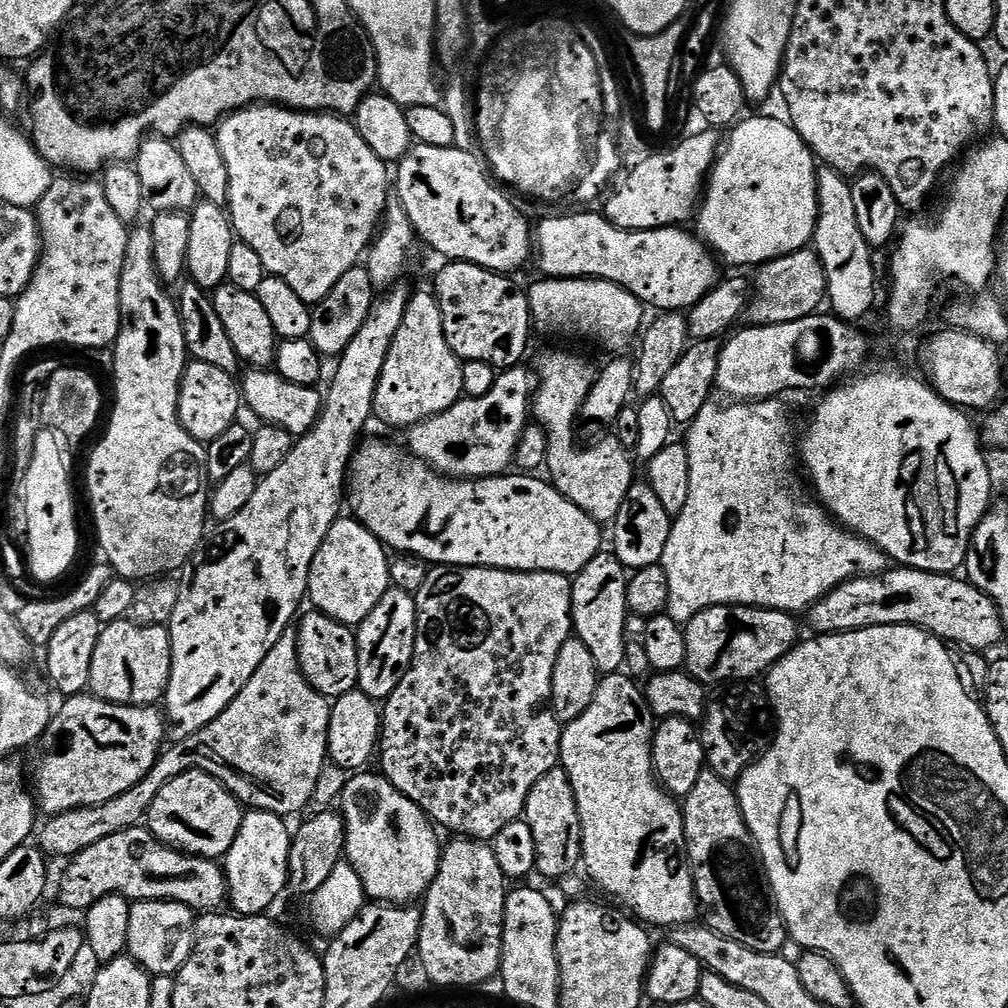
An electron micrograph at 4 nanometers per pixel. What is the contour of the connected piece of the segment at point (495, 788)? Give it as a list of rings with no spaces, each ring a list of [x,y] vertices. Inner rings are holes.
[[[436,566],[429,571],[426,582],[422,582],[422,586],[414,595],[416,598],[416,641],[414,642],[412,665],[408,667],[408,673],[404,675],[402,682],[398,682],[398,686],[382,704],[382,727],[378,745],[379,771],[399,792],[406,794],[406,798],[413,800],[428,815],[428,819],[439,825],[441,829],[449,828],[452,834],[459,834],[461,837],[473,840],[491,842],[496,839],[496,835],[501,830],[505,829],[506,826],[510,826],[510,822],[523,817],[524,807],[528,802],[530,790],[534,790],[534,782],[538,782],[538,778],[542,778],[542,774],[546,774],[560,763],[562,725],[559,718],[552,713],[552,679],[554,678],[554,662],[558,662],[558,650],[562,650],[562,646],[574,632],[572,627],[572,580],[567,576],[554,574],[553,572],[505,572],[503,568],[450,568],[447,566]]]

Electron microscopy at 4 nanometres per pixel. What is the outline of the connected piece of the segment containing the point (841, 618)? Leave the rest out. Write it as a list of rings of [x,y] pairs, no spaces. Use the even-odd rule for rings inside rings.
[[[889,567],[877,576],[855,576],[839,584],[817,604],[807,609],[808,624],[816,634],[853,632],[870,626],[909,624],[931,632],[949,645],[992,648],[1006,632],[1000,611],[990,597],[956,574],[923,572],[917,568]]]

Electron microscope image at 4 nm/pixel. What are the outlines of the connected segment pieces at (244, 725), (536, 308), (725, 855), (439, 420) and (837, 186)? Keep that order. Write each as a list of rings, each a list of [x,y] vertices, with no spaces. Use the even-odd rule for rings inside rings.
[[[286,631],[282,634],[282,638],[278,638],[278,642],[274,642],[274,650],[270,650],[270,654],[262,658],[262,666],[254,670],[250,682],[242,686],[238,698],[234,698],[234,702],[230,702],[230,706],[226,706],[226,710],[222,710],[222,714],[218,714],[214,722],[210,722],[190,738],[175,741],[171,745],[172,749],[169,747],[156,761],[156,767],[118,798],[105,804],[95,804],[92,808],[75,808],[45,819],[38,832],[39,847],[49,857],[71,858],[82,850],[94,846],[94,842],[102,842],[102,838],[110,838],[110,834],[118,834],[127,828],[137,827],[147,817],[148,808],[154,802],[160,787],[164,785],[165,779],[183,772],[197,771],[210,774],[218,778],[218,782],[222,782],[226,790],[235,794],[241,805],[252,810],[273,812],[291,818],[295,812],[300,812],[307,804],[309,806],[313,803],[318,776],[324,762],[329,759],[328,727],[331,717],[332,704],[329,697],[314,690],[314,686],[310,686],[310,682],[302,674],[295,631]]]
[[[540,278],[533,288],[527,289],[528,305],[532,315],[532,326],[537,333],[545,332],[548,336],[573,336],[576,340],[593,340],[604,348],[609,348],[616,354],[619,348],[635,341],[641,335],[645,323],[645,305],[634,294],[630,294],[622,286],[605,280],[590,280],[587,278]]]
[[[705,770],[698,774],[694,790],[690,790],[690,794],[683,797],[682,807],[688,862],[692,866],[696,899],[703,923],[720,936],[742,942],[742,946],[750,946],[750,950],[758,950],[762,954],[780,953],[782,946],[790,939],[788,927],[784,924],[776,899],[770,895],[764,859],[760,857],[760,849],[756,847],[752,831],[746,826],[746,818],[740,809],[740,799],[736,797],[735,787],[729,781],[718,778],[718,774]]]
[[[524,366],[501,371],[487,394],[462,398],[457,404],[450,406],[450,410],[431,416],[429,420],[423,420],[420,424],[413,424],[406,432],[407,451],[424,461],[435,472],[442,476],[450,476],[454,480],[480,480],[483,476],[505,475],[513,467],[516,447],[524,429],[530,423],[532,401],[536,395],[538,380],[529,369],[528,372]]]
[[[827,166],[821,167],[816,173],[816,197],[818,198],[818,216],[812,244],[825,270],[827,307],[832,307],[833,309],[829,309],[845,322],[860,322],[856,320],[862,319],[876,304],[876,264],[872,261],[874,250],[868,245],[866,238],[862,238],[862,229],[858,227],[858,217],[854,211],[854,194],[849,177]]]

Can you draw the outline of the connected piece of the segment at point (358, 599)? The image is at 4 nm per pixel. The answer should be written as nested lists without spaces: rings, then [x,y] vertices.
[[[337,518],[334,526],[326,534],[322,546],[318,546],[318,554],[314,554],[314,562],[310,566],[307,599],[312,600],[311,607],[323,616],[334,618],[339,624],[358,626],[378,606],[382,594],[386,594],[390,587],[390,556],[380,539],[366,526],[362,526],[354,518]]]

